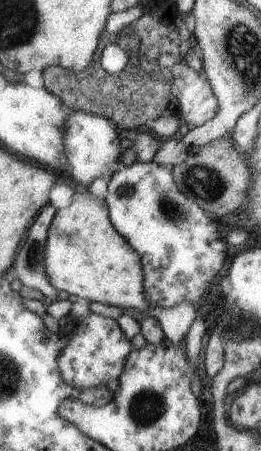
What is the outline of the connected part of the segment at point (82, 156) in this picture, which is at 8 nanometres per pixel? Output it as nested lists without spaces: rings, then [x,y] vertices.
[[[80,110],[68,111],[68,132],[65,133],[65,161],[68,163],[70,175],[85,186],[90,186],[94,179],[102,177],[106,165],[116,165],[122,153],[120,137],[116,127],[108,118],[96,114],[84,113]]]

